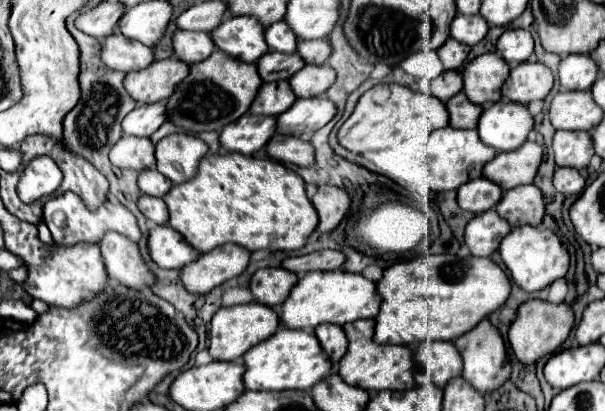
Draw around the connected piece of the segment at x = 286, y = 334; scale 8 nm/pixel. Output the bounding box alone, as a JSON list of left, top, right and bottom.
[244,328,334,390]

